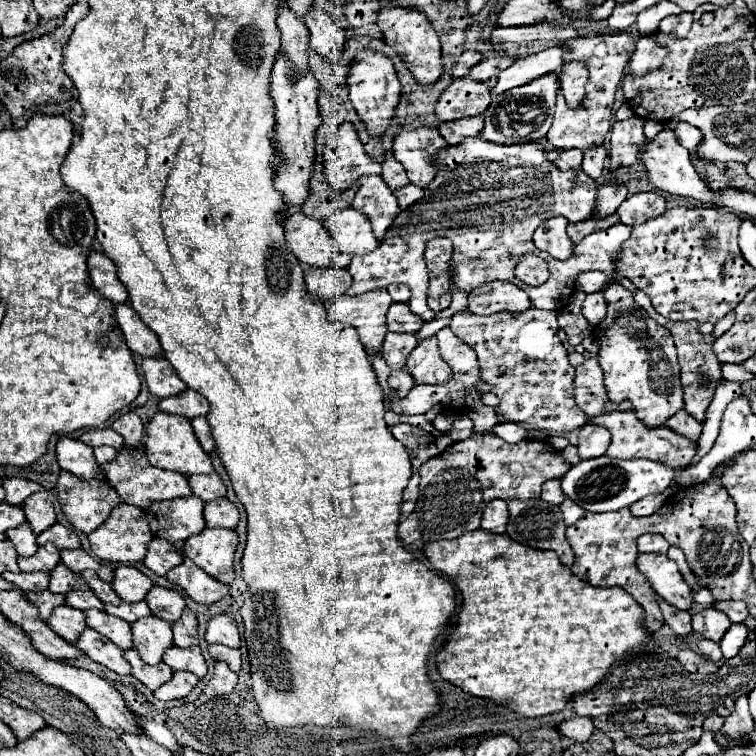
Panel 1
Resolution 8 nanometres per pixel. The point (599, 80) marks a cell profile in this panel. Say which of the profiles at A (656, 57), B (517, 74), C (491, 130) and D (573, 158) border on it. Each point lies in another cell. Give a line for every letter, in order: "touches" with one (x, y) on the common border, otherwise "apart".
A: touches (631, 55)
B: touches (563, 53)
C: touches (552, 113)
D: touches (572, 148)

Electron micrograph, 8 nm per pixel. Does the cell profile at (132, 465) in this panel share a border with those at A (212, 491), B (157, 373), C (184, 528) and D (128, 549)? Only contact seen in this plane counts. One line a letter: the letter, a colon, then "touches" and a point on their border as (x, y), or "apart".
A: touches (189, 485)
B: apart
C: touches (168, 499)
D: touches (134, 505)

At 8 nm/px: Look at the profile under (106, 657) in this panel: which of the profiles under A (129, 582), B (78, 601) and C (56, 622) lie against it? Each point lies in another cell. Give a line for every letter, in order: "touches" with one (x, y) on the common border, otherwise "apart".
A: apart
B: apart
C: touches (80, 634)

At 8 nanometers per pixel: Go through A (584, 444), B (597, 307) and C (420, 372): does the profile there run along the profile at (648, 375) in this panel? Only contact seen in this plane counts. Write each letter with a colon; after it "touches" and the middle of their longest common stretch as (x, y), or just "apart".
A: apart
B: touches (606, 308)
C: apart

